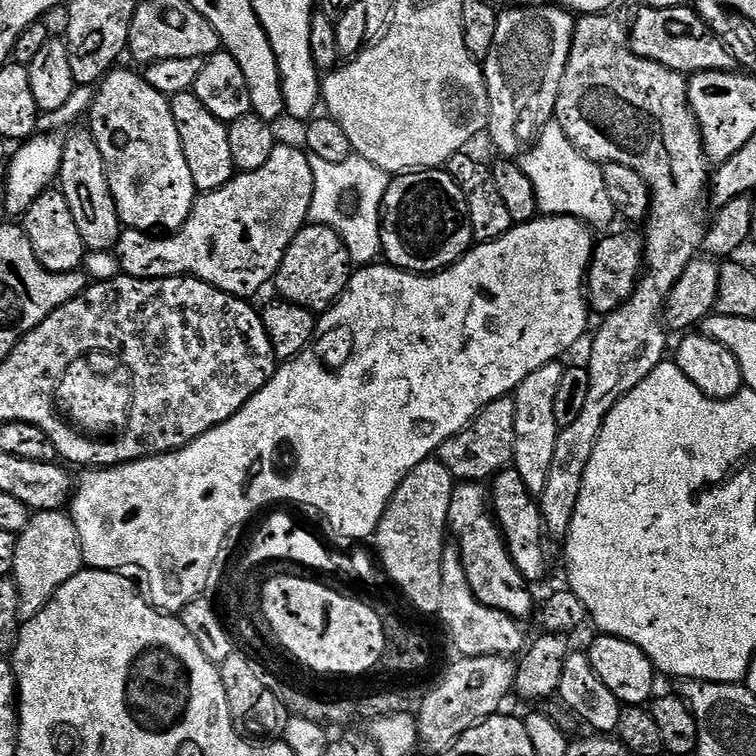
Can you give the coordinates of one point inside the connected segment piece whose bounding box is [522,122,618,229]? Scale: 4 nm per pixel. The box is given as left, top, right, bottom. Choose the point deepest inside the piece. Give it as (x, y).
(566, 183)

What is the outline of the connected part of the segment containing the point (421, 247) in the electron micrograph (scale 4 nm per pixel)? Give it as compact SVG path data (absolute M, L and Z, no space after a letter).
M443 167L409 170L390 180L380 214L380 238L383 259L391 267L417 274L446 269L469 251L469 232L465 189Z

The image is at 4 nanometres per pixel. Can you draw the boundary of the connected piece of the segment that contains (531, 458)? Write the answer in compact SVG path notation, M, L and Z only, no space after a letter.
M552 361L540 367L534 374L528 375L516 389L515 402L515 434L516 446L513 452L513 463L529 491L541 489L545 483L549 467L555 456L560 427L554 418L554 397L562 380L565 365L561 361Z

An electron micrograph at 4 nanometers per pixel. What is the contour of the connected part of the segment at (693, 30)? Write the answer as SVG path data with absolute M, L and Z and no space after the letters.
M691 7L641 8L636 21L630 24L630 43L632 52L642 59L653 60L681 74L730 72L737 67L727 43L711 31Z

